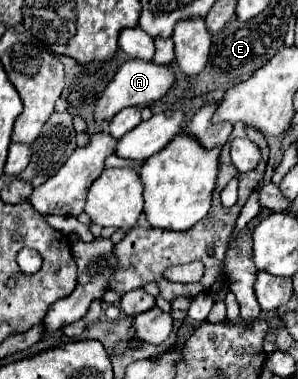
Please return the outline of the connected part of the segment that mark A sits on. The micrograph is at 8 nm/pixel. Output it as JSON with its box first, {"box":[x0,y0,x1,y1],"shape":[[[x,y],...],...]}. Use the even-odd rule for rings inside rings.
{"box":[94,60,174,122],"shape":[[[128,60],[120,66],[118,74],[110,80],[110,86],[102,92],[102,98],[98,98],[98,106],[94,108],[94,120],[96,122],[108,122],[114,114],[118,114],[122,108],[128,106],[146,106],[158,98],[162,98],[168,88],[174,82],[174,74],[168,66],[158,66],[154,62],[146,60]]]}

